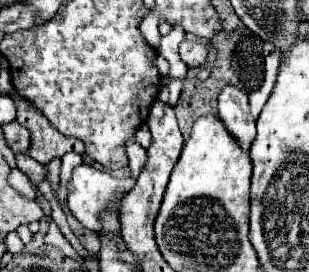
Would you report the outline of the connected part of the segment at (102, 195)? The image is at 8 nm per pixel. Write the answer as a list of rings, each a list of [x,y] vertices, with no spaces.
[[[80,164],[68,184],[68,208],[84,228],[100,232],[100,214],[106,210],[106,204],[110,204],[118,192],[126,194],[130,188],[126,180]]]

